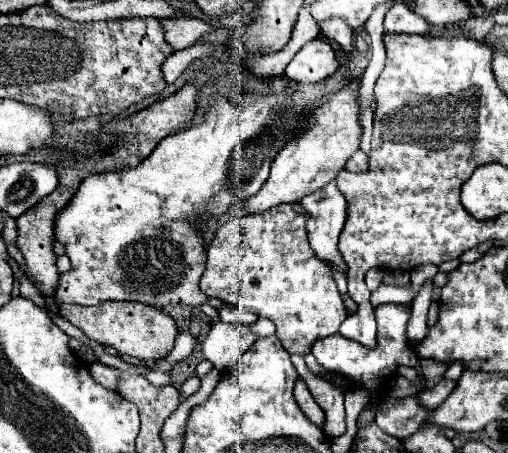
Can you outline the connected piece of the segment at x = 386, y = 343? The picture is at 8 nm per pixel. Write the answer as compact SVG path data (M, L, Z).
M394 303L378 305L376 319L378 319L378 345L376 345L376 349L368 349L356 341L344 339L340 333L330 335L330 337L314 343L316 361L324 369L340 373L340 375L348 375L354 383L358 383L362 389L366 389L374 401L388 395L388 383L382 383L380 377L390 379L396 373L396 367L400 367L400 365L416 367L416 363L418 363L414 347L406 339L406 323L410 319L410 311L404 305L394 305Z

